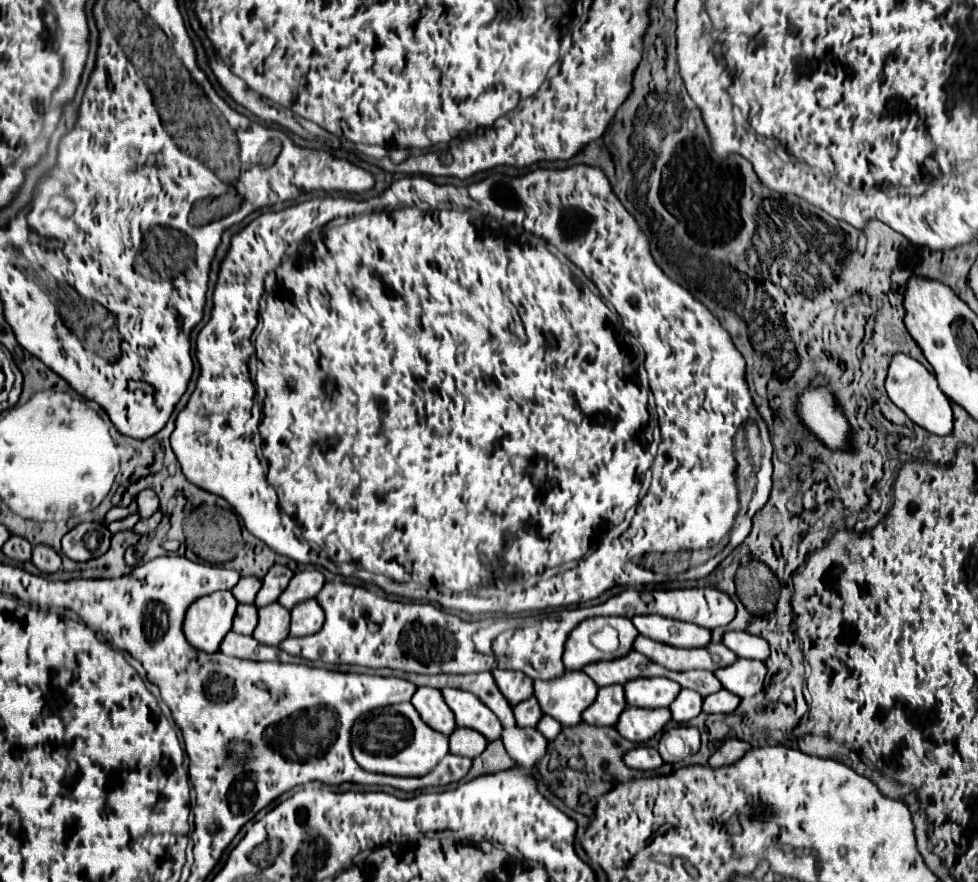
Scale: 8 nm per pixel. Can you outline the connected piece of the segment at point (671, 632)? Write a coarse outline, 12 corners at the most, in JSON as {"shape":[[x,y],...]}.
{"shape":[[634,616],[646,638],[678,648],[706,646],[710,630],[662,616]]}

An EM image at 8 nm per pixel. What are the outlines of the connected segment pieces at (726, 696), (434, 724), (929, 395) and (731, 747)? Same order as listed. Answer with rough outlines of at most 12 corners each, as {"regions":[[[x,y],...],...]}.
{"regions":[[[728,690],[704,698],[706,714],[728,714],[740,704]],[[422,686],[412,704],[430,728],[450,736],[454,714],[440,690]],[[896,354],[886,392],[924,430],[952,432],[952,408],[918,360]],[[726,740],[708,760],[712,768],[736,764],[750,744]]]}

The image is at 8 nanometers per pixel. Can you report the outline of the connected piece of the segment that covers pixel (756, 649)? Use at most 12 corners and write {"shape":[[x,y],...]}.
{"shape":[[726,632],[722,640],[740,658],[766,660],[770,646],[748,632]]}

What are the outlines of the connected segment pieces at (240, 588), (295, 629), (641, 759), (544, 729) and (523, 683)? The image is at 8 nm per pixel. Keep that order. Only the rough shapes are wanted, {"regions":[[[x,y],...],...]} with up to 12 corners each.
{"regions":[[[240,578],[232,594],[242,604],[254,604],[260,580]],[[316,600],[292,610],[290,636],[316,634],[324,610]],[[640,746],[624,756],[634,770],[656,770],[664,764],[656,748]],[[542,716],[538,732],[554,740],[562,732],[562,724],[552,716]],[[492,670],[492,676],[516,706],[534,694],[532,680],[514,670]]]}

